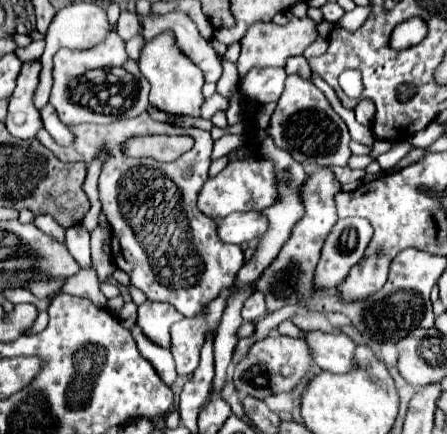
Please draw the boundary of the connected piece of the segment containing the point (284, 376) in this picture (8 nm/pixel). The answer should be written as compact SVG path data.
M267 336L261 342L255 342L247 356L237 362L233 370L233 384L239 394L249 394L255 398L263 398L273 392L291 392L297 382L305 376L311 366L311 356L307 342L303 338L289 338L289 336Z

